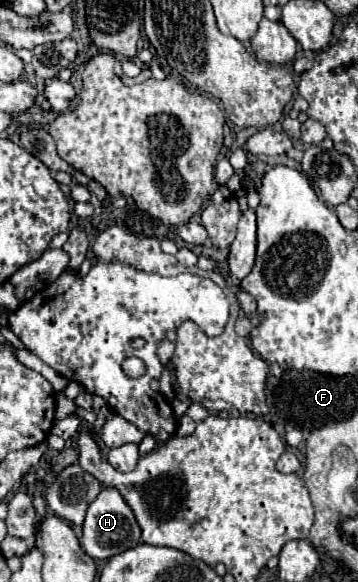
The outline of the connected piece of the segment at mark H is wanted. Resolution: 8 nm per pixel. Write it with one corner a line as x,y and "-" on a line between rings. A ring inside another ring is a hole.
102,488
98,498
88,506
86,520
84,520
84,534
82,534
82,548
88,556
106,560
114,554
120,554
128,548
140,544
140,528
130,506
124,502
116,488

